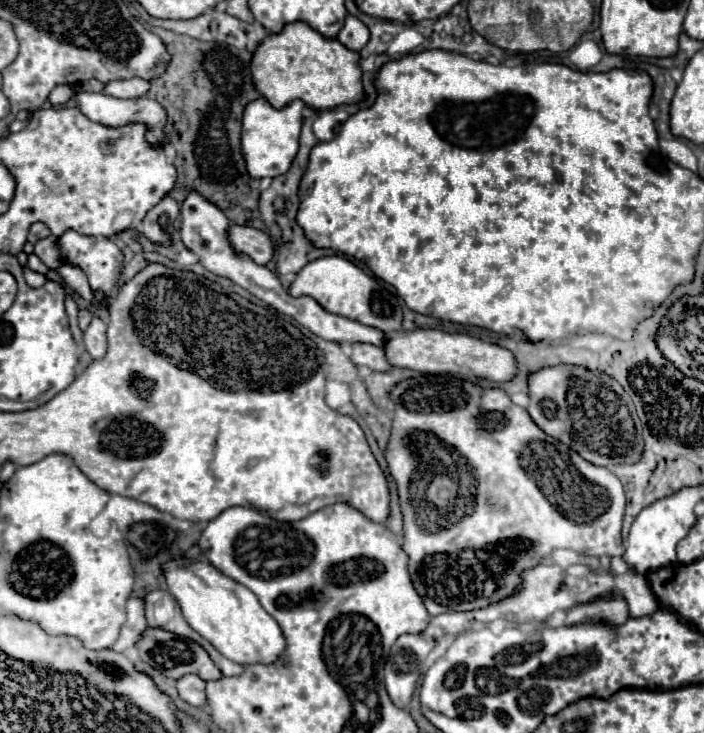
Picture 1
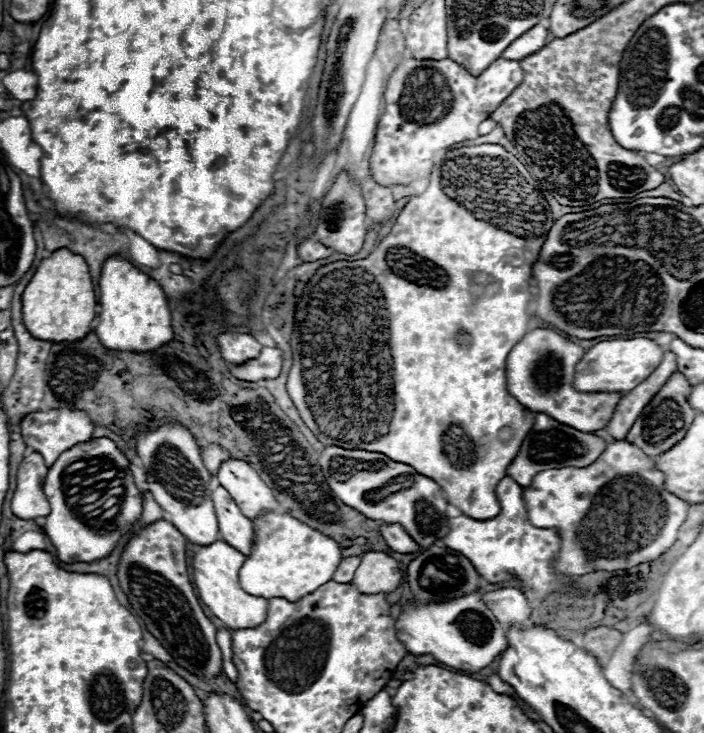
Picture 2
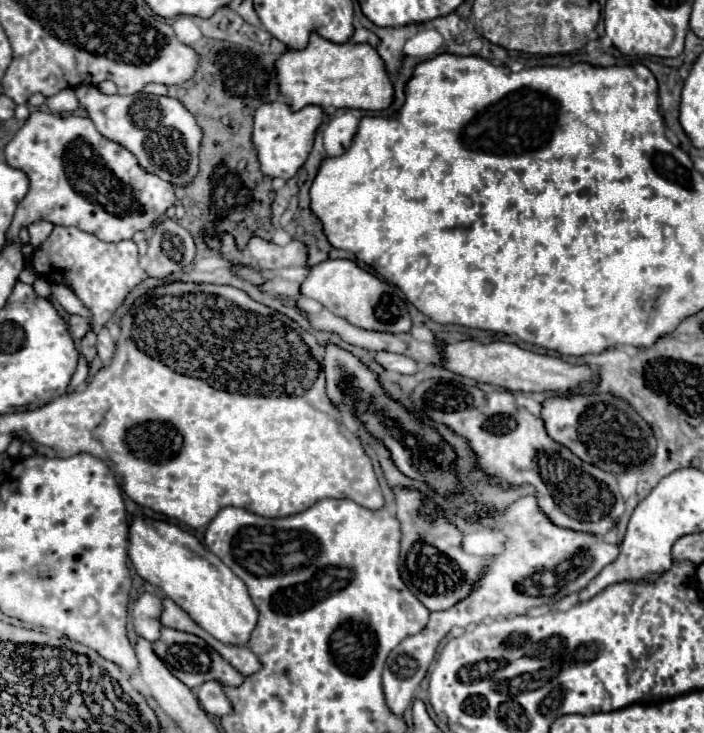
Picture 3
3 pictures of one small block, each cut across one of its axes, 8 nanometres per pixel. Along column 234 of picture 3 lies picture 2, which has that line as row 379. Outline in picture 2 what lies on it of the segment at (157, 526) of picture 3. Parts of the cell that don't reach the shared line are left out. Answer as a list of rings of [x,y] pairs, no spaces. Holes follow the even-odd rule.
[[[632,338],[632,340],[606,340],[598,342],[586,350],[586,356],[578,362],[574,388],[580,392],[630,392],[640,382],[644,382],[662,362],[662,348],[652,338]]]

